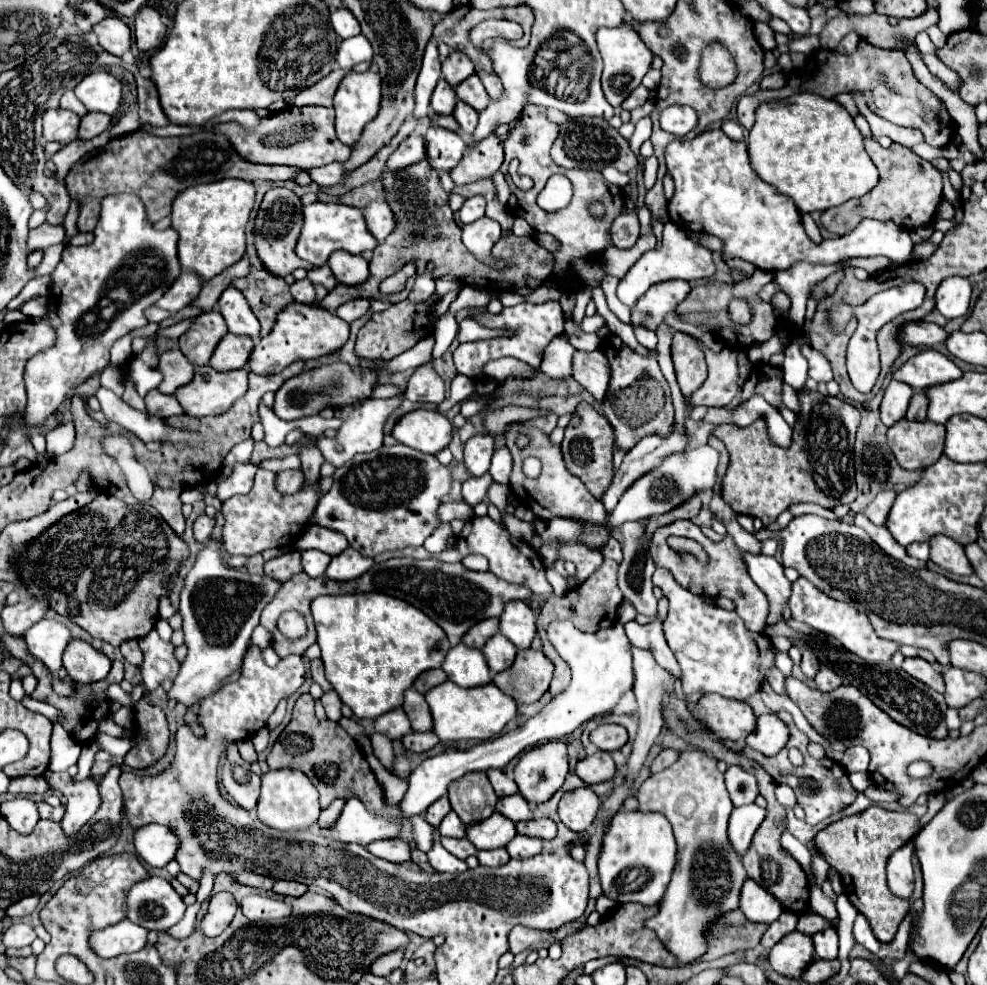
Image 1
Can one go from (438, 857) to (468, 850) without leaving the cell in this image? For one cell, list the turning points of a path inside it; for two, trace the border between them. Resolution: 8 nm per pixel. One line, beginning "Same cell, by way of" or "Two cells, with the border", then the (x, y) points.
Two cells, with the border (440, 836), (439, 842), (441, 842), (441, 846), (445, 850), (448, 850), (453, 856), (465, 860)

